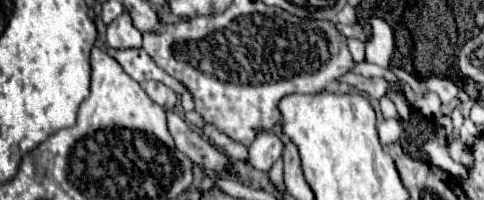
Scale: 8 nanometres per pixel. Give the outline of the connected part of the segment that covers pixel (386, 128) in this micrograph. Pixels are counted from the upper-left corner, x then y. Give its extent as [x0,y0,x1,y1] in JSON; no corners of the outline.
[379,119,401,149]

